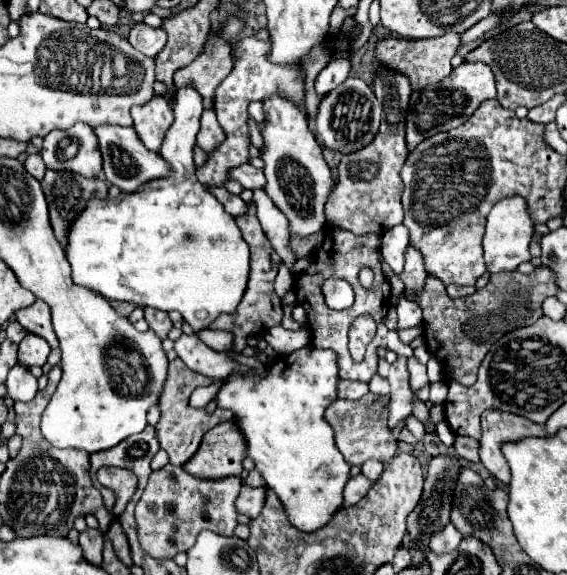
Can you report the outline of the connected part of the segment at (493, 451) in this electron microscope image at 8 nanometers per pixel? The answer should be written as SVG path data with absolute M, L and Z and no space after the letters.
M489 410L481 416L481 428L481 462L489 470L489 474L497 478L501 484L511 482L509 464L501 452L501 446L507 442L519 442L529 436L547 436L541 424L533 424L523 416L513 416L497 410Z

